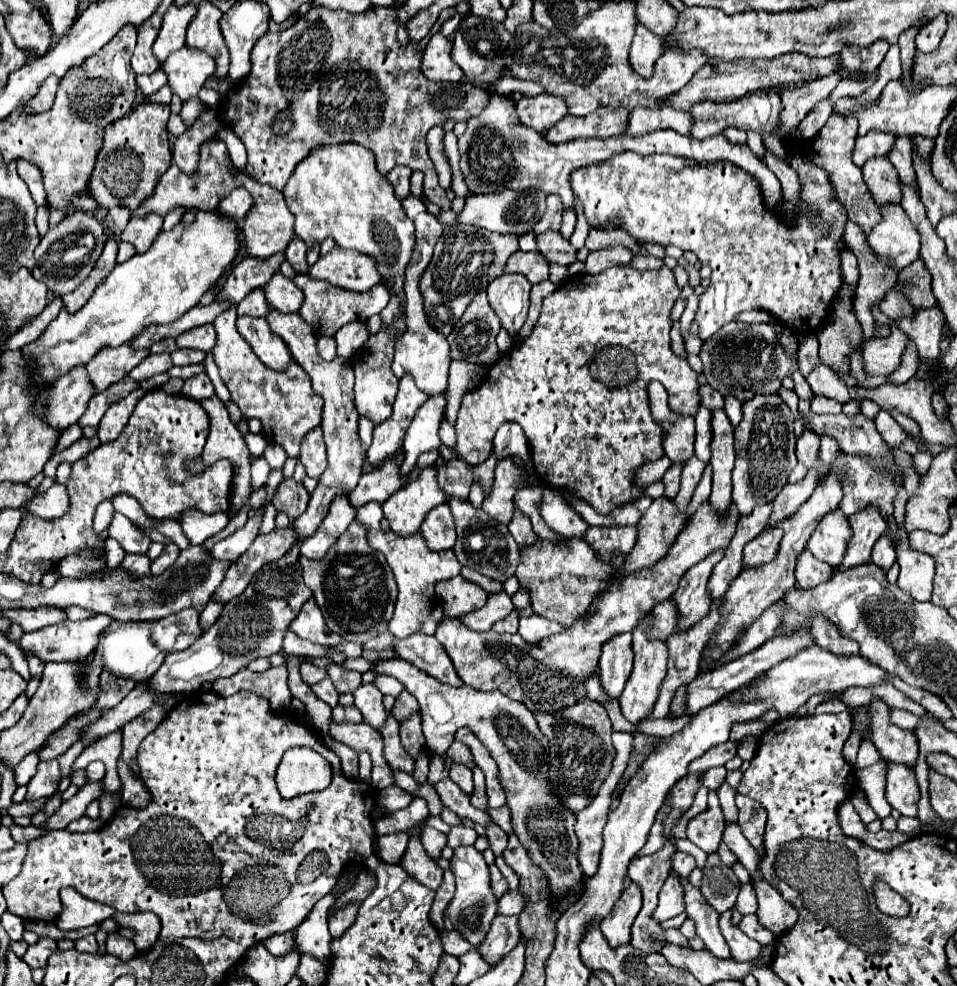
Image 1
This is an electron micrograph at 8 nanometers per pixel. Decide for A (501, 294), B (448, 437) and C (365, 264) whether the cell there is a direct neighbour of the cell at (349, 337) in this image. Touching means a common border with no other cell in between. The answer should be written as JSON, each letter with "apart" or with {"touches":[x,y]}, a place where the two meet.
{"A":"apart","B":"apart","C":"apart"}

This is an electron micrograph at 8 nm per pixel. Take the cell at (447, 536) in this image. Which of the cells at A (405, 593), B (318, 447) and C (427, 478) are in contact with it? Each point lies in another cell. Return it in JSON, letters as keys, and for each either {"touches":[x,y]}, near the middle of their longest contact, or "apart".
{"A":{"touches":[429,547]},"B":"apart","C":{"touches":[428,512]}}

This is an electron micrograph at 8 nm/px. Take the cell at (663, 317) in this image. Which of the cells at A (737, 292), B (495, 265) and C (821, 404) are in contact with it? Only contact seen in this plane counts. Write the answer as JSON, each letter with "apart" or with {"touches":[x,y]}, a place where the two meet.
{"A":"apart","B":"apart","C":"apart"}

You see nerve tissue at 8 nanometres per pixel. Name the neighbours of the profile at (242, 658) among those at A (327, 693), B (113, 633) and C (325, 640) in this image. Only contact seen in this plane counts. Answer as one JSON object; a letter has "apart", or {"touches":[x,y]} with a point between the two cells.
{"A":"apart","B":{"touches":[176,651]},"C":{"touches":[298,613]}}

